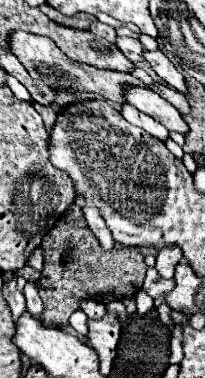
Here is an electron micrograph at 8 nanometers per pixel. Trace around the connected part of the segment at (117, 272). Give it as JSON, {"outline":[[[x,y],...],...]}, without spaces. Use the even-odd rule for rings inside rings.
{"outline":[[[72,205],[70,211],[66,211],[66,215],[60,217],[54,229],[44,237],[40,249],[44,253],[44,269],[38,293],[44,303],[42,323],[46,327],[60,327],[68,323],[68,317],[76,309],[80,309],[78,301],[82,299],[110,303],[114,299],[122,299],[124,295],[132,295],[142,289],[146,263],[140,249],[114,247],[112,251],[104,251],[98,239],[84,223],[82,209],[78,205]]]}

